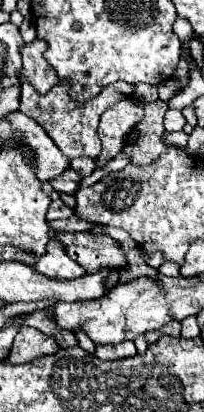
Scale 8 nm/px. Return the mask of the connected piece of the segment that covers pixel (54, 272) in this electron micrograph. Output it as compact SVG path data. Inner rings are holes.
M51 239L47 243L47 253L35 263L35 269L41 275L55 279L77 279L85 275L85 269L67 255L65 245L57 239Z

